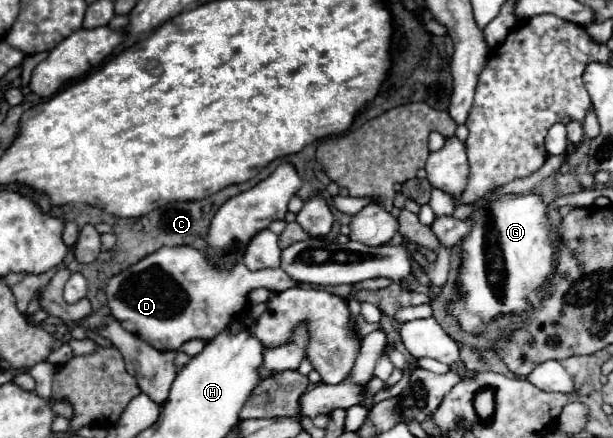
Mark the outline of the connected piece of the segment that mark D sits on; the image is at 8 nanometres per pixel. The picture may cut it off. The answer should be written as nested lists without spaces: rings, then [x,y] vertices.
[[[181,245],[181,247],[161,247],[155,253],[143,257],[135,265],[131,265],[127,271],[115,275],[107,283],[107,307],[111,309],[111,315],[121,323],[125,331],[131,335],[143,339],[151,347],[159,351],[175,351],[185,341],[191,339],[213,339],[217,333],[229,327],[247,307],[247,295],[257,289],[265,287],[271,291],[285,291],[289,287],[297,287],[299,281],[291,279],[283,269],[263,269],[263,271],[249,271],[243,263],[239,267],[233,267],[231,271],[219,271],[211,267],[211,261],[205,253]]]

